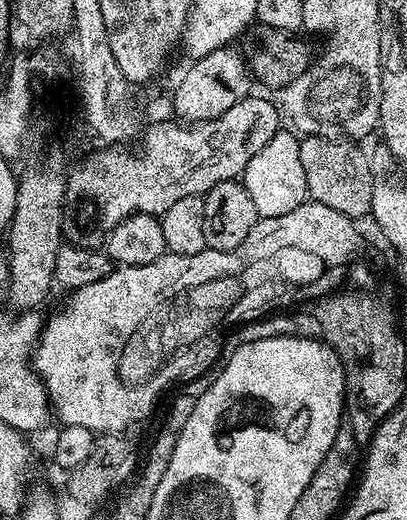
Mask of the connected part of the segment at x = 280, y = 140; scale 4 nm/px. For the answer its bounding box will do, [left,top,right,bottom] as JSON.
[243,129,308,218]

